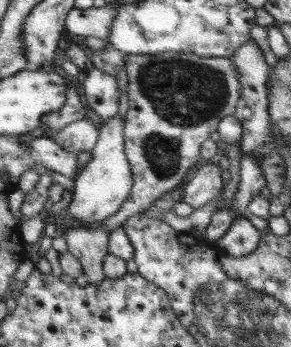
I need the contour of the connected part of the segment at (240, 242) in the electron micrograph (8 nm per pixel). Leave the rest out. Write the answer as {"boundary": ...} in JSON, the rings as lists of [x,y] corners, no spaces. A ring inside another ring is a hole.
{"boundary":[[[242,216],[233,218],[227,231],[215,241],[215,245],[226,255],[241,258],[253,251],[259,240],[259,231]]]}

